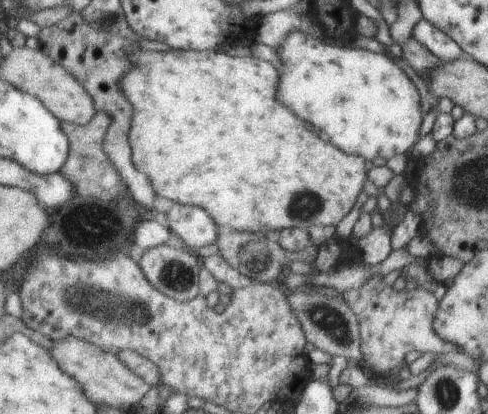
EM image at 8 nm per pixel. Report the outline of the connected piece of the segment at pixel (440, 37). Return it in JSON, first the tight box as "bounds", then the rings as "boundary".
{"bounds":[412,18,466,61],"boundary":[[[424,18],[414,25],[412,36],[443,61],[455,61],[466,56],[462,47],[451,36]]]}

